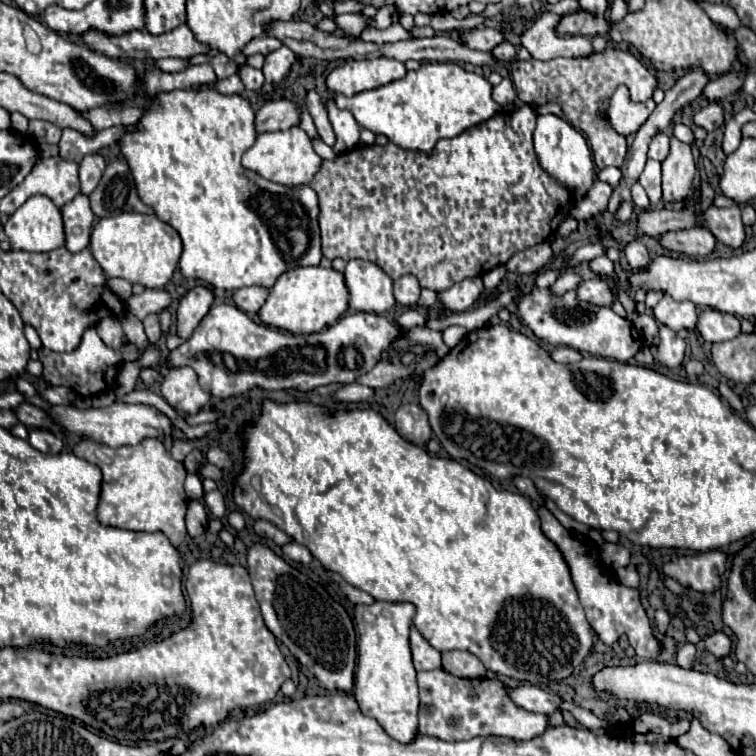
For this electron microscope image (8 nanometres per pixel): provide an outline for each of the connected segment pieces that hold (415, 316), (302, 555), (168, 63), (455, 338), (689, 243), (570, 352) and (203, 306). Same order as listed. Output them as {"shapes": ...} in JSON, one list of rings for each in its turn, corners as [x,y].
{"shapes":[[[[408,308],[399,317],[398,322],[396,318],[396,325],[403,329],[410,329],[415,326],[423,326],[426,322],[424,314],[416,311],[417,309]]],[[[286,544],[282,550],[296,562],[302,562],[302,564],[310,564],[312,562],[312,552],[302,544]]],[[[164,58],[164,60],[156,60],[156,66],[164,72],[180,72],[188,66],[188,60],[180,60],[180,58]]],[[[448,326],[448,328],[442,332],[442,338],[444,338],[444,344],[446,344],[448,348],[454,348],[466,334],[468,334],[468,330],[462,328],[462,326]]],[[[704,228],[666,232],[662,236],[662,246],[670,252],[680,252],[690,258],[706,258],[716,252],[716,240]]],[[[562,346],[562,348],[552,350],[552,352],[550,352],[550,358],[552,358],[554,362],[560,362],[560,364],[572,364],[572,362],[578,362],[578,360],[582,358],[582,354],[580,354],[578,350],[574,350],[574,348]]],[[[194,286],[186,296],[182,296],[176,314],[176,326],[180,338],[188,340],[192,336],[196,326],[208,314],[212,302],[214,302],[214,294],[206,286]]]]}

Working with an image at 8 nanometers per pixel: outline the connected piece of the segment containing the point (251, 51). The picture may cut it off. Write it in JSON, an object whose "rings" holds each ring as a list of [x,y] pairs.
{"rings":[[[268,36],[268,38],[256,38],[256,42],[248,42],[244,48],[242,48],[242,54],[246,56],[254,56],[254,54],[264,54],[268,56],[270,52],[278,50],[282,46],[282,40],[274,38],[274,36]]]}

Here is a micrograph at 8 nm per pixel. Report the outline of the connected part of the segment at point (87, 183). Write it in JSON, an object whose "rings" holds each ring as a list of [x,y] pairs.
{"rings":[[[86,154],[80,160],[78,170],[80,170],[82,194],[90,194],[98,186],[100,178],[104,174],[104,166],[106,166],[106,162],[104,162],[104,158],[100,154]]]}

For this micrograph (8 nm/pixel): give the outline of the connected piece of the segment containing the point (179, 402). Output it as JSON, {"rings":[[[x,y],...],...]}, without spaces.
{"rings":[[[172,368],[164,376],[164,388],[160,384],[160,392],[172,408],[180,408],[186,414],[200,412],[212,398],[208,390],[204,390],[198,382],[198,374],[188,368]]]}

